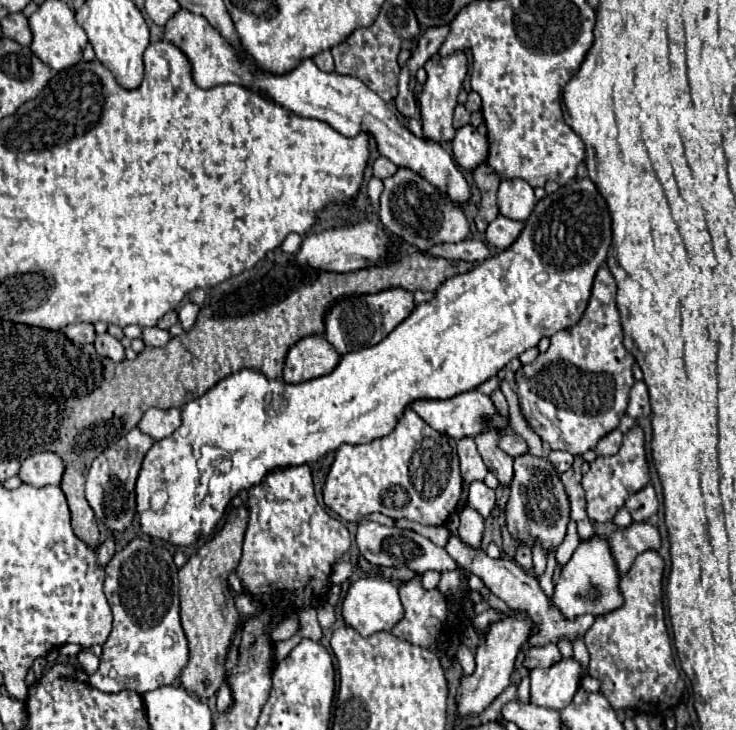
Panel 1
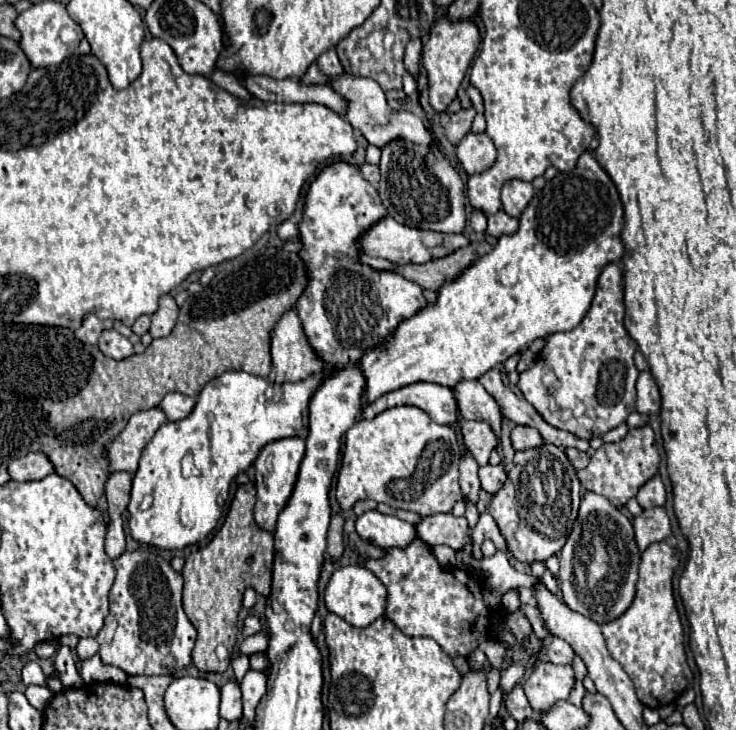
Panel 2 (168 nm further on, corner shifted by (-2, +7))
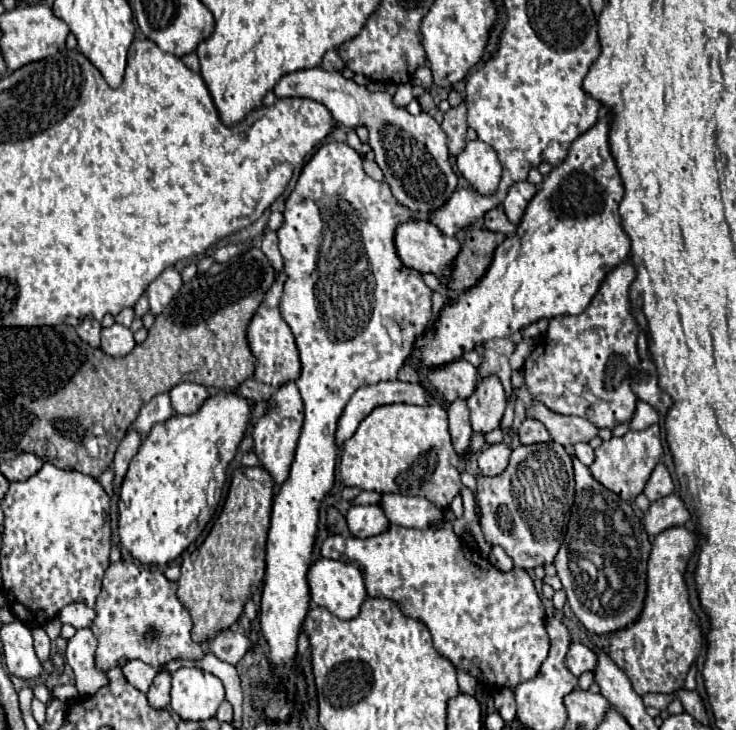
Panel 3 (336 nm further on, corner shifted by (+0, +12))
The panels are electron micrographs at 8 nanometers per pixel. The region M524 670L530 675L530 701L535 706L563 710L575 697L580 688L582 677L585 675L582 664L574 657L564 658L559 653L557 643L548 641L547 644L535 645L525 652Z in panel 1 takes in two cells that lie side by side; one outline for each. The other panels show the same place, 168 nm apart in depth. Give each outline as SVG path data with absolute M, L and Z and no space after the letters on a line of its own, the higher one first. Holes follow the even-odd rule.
M548 641L547 644L535 645L525 652L525 662L523 662L524 670L529 672L534 668L548 668L554 662L559 661L562 654L559 653L557 643Z
M561 657L548 668L534 668L530 675L530 701L535 706L563 710L575 697L585 675L574 657Z

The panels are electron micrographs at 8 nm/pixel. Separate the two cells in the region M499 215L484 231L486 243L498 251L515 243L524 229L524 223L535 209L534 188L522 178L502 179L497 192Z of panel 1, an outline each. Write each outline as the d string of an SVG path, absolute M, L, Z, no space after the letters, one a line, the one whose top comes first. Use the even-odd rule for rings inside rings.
M522 178L502 179L497 192L499 213L525 223L535 209L534 188Z
M501 213L487 225L484 231L486 243L495 246L498 251L506 250L515 243L523 232L524 223L517 220L511 220Z

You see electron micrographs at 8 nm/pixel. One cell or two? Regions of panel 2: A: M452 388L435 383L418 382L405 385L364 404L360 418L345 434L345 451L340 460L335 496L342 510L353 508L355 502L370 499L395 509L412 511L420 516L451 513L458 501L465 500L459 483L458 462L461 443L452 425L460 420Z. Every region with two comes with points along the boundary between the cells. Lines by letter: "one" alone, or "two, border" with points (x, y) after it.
A: two, border (360, 418), (369, 419), (393, 406), (413, 405), (424, 410), (436, 422), (450, 426)

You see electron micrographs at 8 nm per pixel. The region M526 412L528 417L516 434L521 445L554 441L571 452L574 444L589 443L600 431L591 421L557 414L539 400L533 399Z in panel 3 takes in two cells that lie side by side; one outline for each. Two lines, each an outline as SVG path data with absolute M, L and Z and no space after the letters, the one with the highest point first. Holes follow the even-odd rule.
M534 400L526 407L528 418L539 420L554 442L564 446L571 452L574 444L589 443L598 435L600 429L591 424L591 421L579 416L562 416L545 406L539 400Z
M528 418L523 420L521 428L519 428L517 434L519 442L521 445L530 445L543 442L552 441L551 435L547 432L547 428L533 418Z

